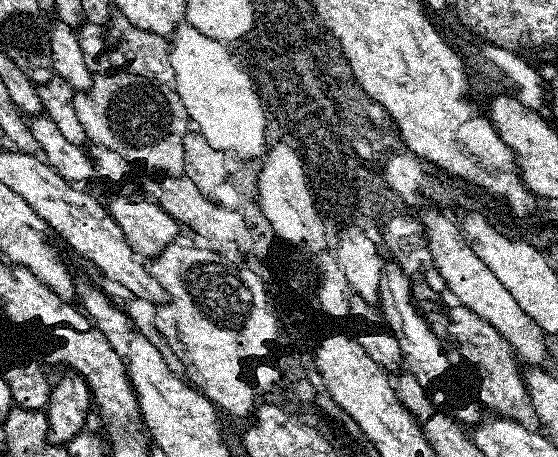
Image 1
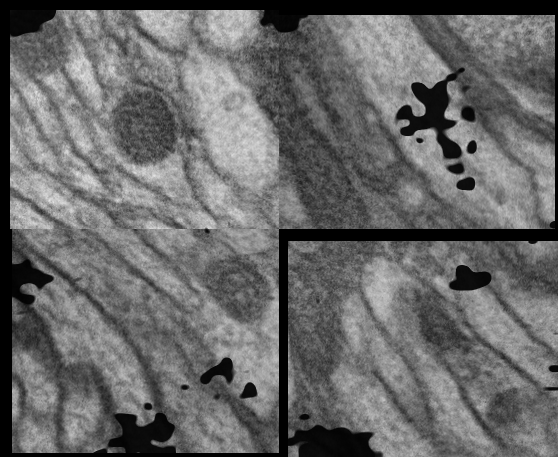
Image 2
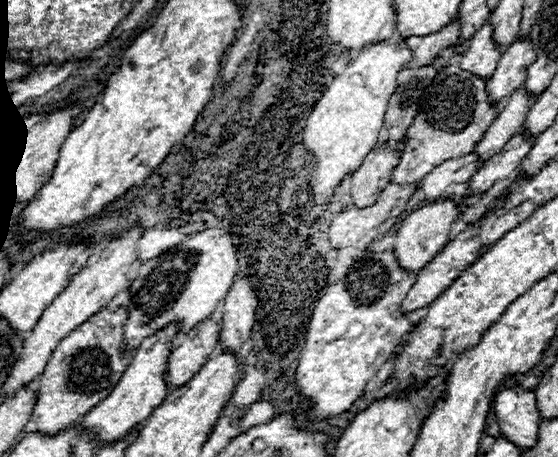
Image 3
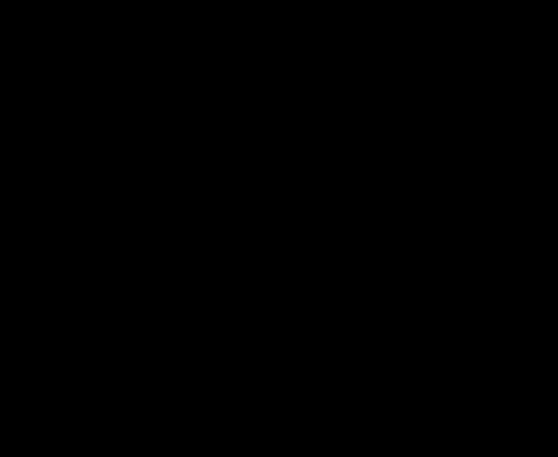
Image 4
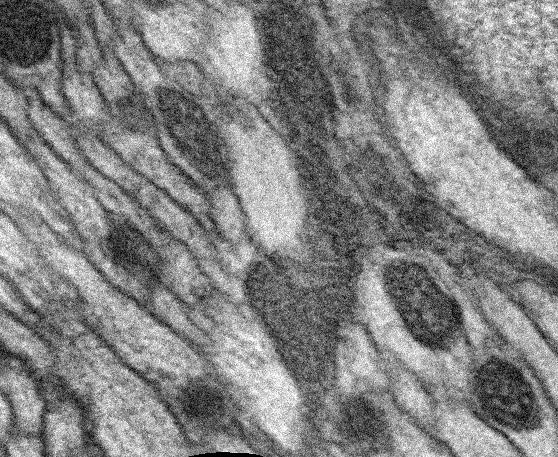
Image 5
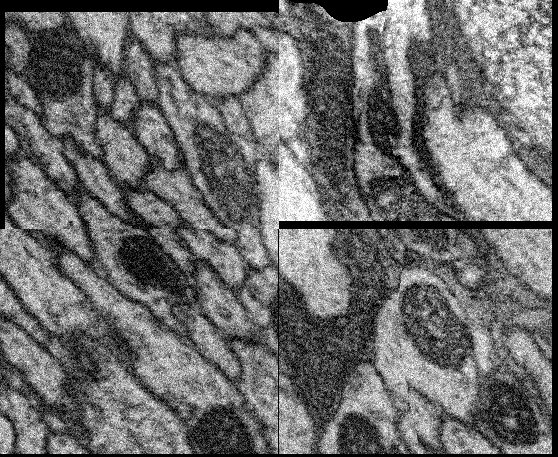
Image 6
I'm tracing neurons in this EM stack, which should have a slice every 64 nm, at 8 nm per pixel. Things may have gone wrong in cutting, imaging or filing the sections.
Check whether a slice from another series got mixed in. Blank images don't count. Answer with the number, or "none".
none

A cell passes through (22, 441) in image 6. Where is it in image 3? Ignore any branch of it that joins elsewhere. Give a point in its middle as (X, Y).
(555, 391)

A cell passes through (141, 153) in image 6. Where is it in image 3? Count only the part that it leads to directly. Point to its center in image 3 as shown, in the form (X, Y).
(510, 74)

